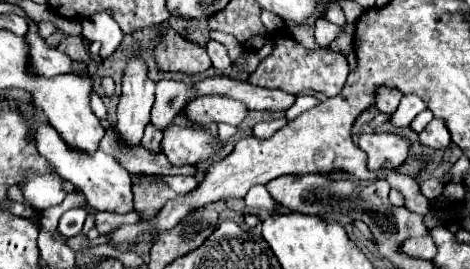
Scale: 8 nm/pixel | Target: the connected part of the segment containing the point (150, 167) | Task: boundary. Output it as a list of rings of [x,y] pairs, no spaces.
[[[142,146],[136,150],[128,150],[128,154],[124,154],[124,158],[120,158],[120,164],[124,164],[124,168],[130,174],[162,174],[162,176],[194,176],[196,174],[196,166],[172,166],[168,162],[168,158],[164,158],[164,154],[158,154],[156,158],[152,158],[152,154],[148,154]]]

